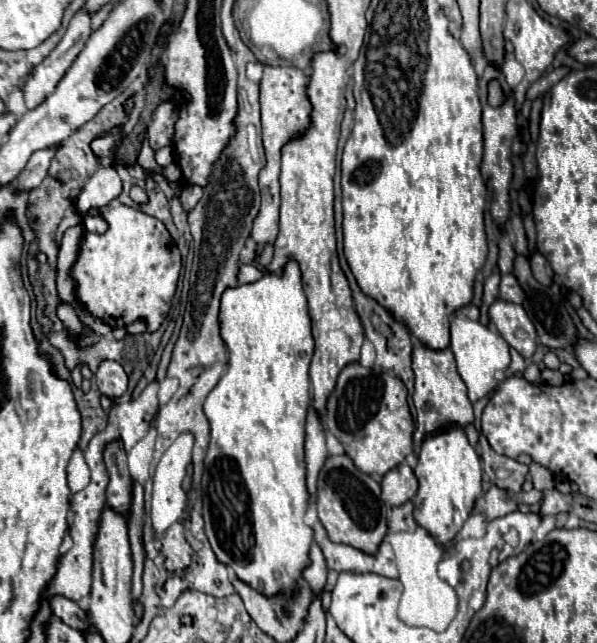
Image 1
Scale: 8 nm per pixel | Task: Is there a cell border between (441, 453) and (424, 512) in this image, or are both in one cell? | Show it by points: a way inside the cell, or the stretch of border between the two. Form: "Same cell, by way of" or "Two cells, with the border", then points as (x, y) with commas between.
Same cell, by way of (449, 484)

